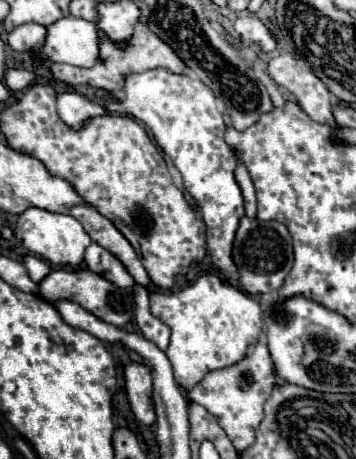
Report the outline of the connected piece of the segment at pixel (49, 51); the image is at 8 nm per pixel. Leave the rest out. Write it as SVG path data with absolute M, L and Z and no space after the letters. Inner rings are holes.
M61 18L47 28L41 58L91 68L99 58L99 28L83 18Z

